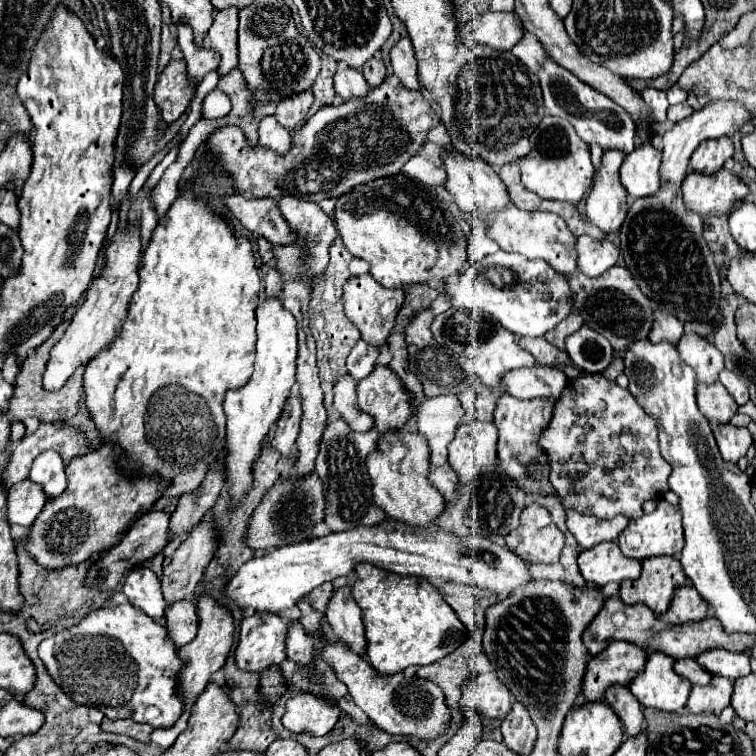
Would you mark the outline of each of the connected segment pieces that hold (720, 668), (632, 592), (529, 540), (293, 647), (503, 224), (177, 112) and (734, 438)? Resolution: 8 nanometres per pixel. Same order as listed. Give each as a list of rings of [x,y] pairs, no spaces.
[[[711,648],[701,652],[697,662],[701,668],[707,668],[707,672],[725,676],[729,680],[737,680],[751,672],[749,656],[745,652],[729,652],[723,648]]]
[[[651,556],[643,560],[643,572],[637,580],[623,580],[619,598],[625,604],[647,604],[655,614],[667,612],[673,590],[685,584],[683,568],[673,556]]]
[[[531,502],[521,512],[519,528],[505,536],[505,544],[527,562],[553,564],[559,560],[565,534],[555,526],[543,506]]]
[[[293,620],[287,634],[287,656],[297,664],[307,666],[313,662],[313,652],[315,640],[303,632],[303,626],[297,620]]]
[[[507,206],[505,210],[493,212],[491,222],[487,228],[487,236],[493,238],[505,252],[517,252],[523,254],[529,260],[545,260],[561,272],[563,276],[569,276],[577,270],[577,250],[575,242],[577,238],[571,234],[563,218],[551,212],[523,212],[517,206]]]
[[[171,60],[155,86],[155,102],[167,124],[175,122],[197,94],[195,82],[187,76],[185,60]]]
[[[717,424],[713,428],[717,446],[727,462],[737,462],[741,456],[747,454],[753,438],[747,428],[737,428],[733,424]]]

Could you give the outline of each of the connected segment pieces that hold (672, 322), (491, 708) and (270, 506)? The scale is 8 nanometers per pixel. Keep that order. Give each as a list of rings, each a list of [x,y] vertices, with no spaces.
[[[655,310],[653,314],[653,328],[649,332],[651,340],[671,340],[677,342],[683,336],[683,322],[671,314]]]
[[[487,672],[469,680],[461,702],[471,704],[485,718],[503,720],[513,706],[513,696],[505,688],[505,684],[495,676],[495,672]]]
[[[315,472],[309,476],[293,476],[293,478],[279,478],[263,496],[259,506],[253,510],[247,530],[245,542],[253,550],[271,550],[283,544],[305,542],[313,538],[313,526],[325,520],[325,490],[323,482]]]

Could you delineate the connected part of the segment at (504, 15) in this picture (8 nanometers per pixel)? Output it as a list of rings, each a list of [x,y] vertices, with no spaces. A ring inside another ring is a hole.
[[[485,12],[473,18],[459,38],[465,42],[479,42],[493,50],[511,50],[523,36],[523,26],[515,12]]]

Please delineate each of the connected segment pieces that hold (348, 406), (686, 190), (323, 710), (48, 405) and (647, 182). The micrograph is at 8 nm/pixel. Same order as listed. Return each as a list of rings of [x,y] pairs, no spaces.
[[[349,374],[337,376],[335,386],[333,386],[333,392],[335,392],[333,406],[339,412],[339,416],[343,420],[347,420],[347,424],[351,424],[351,428],[355,428],[359,432],[371,430],[375,420],[373,420],[373,416],[367,416],[365,412],[359,410],[355,386],[357,386],[357,380],[353,376],[349,376]]]
[[[725,166],[715,174],[689,172],[683,180],[683,196],[689,210],[701,216],[731,212],[731,204],[747,196],[747,184]]]
[[[303,692],[287,700],[287,712],[283,716],[283,726],[295,734],[325,736],[333,730],[341,716],[341,710],[329,700]]]
[[[63,320],[55,328],[55,332],[47,338],[47,344],[39,346],[25,360],[25,364],[21,364],[21,370],[19,370],[19,376],[17,376],[17,382],[15,382],[15,394],[13,394],[13,398],[9,402],[9,410],[7,410],[7,414],[11,416],[11,420],[25,420],[25,418],[37,416],[43,422],[63,422],[63,420],[71,420],[79,412],[79,402],[83,398],[83,372],[85,370],[77,370],[73,374],[73,378],[61,390],[49,392],[49,390],[43,388],[43,372],[45,372],[45,366],[49,362],[49,352],[61,340],[61,336],[63,336],[63,332],[65,332],[67,326],[69,326],[69,320]]]
[[[645,142],[625,156],[621,164],[621,182],[633,198],[651,196],[659,190],[659,164],[661,152]]]

